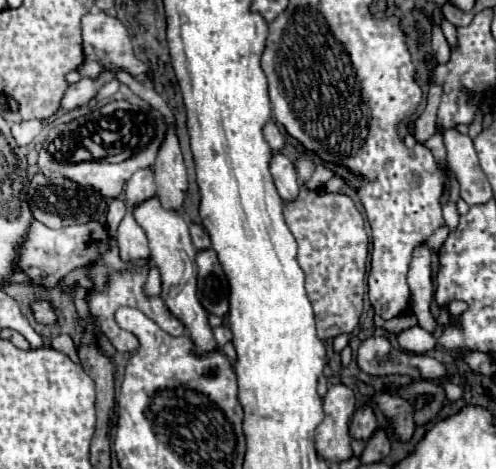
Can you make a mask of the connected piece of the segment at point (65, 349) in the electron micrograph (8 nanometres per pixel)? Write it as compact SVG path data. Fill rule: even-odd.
M59 334L57 338L53 338L51 346L53 346L55 350L59 350L59 352L67 354L67 356L69 356L73 362L77 362L77 364L79 364L79 358L77 358L77 350L75 350L75 344L73 344L71 336L67 336L67 334Z

